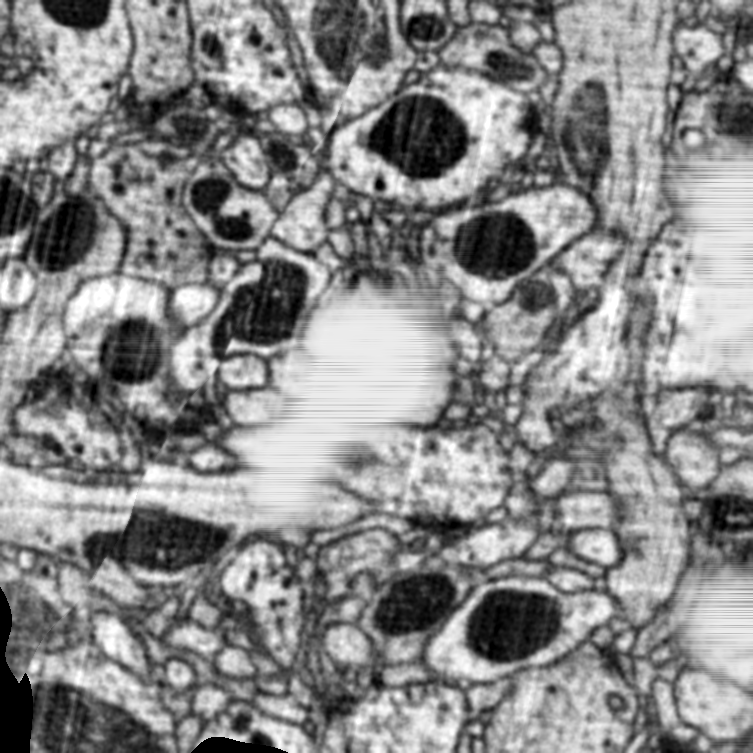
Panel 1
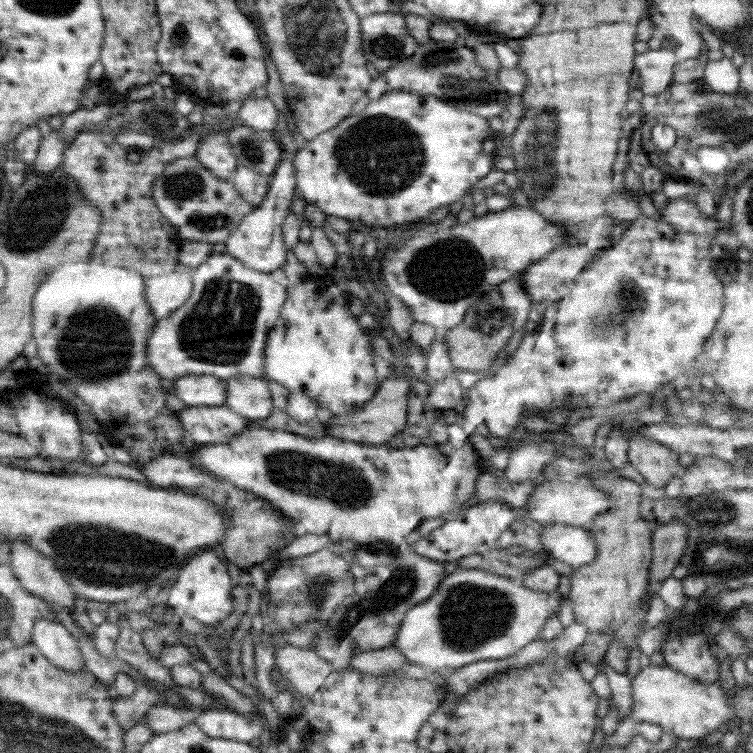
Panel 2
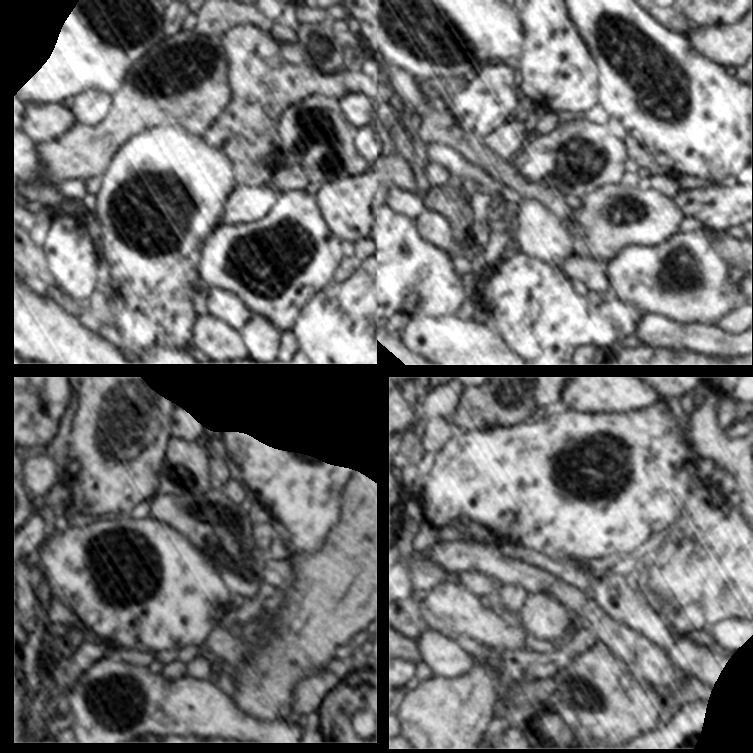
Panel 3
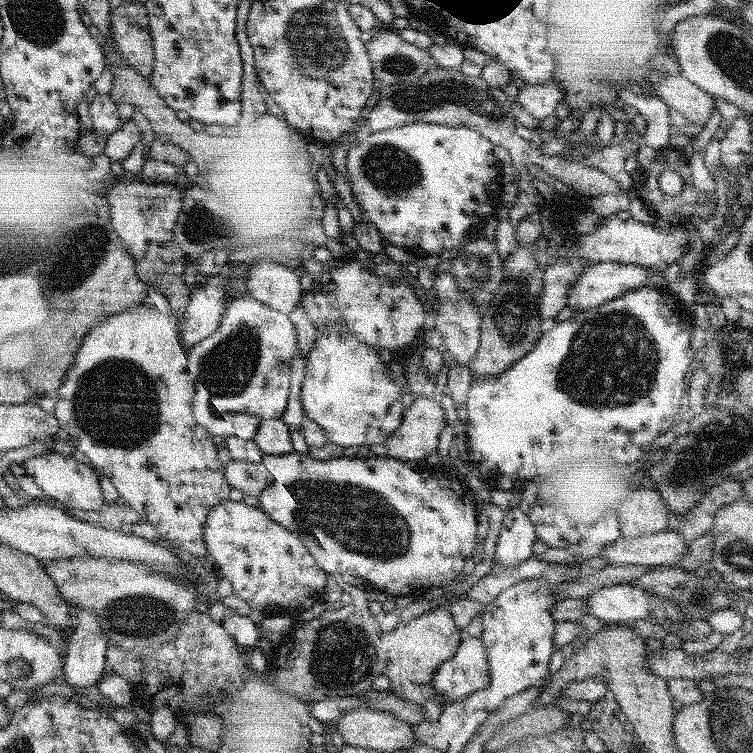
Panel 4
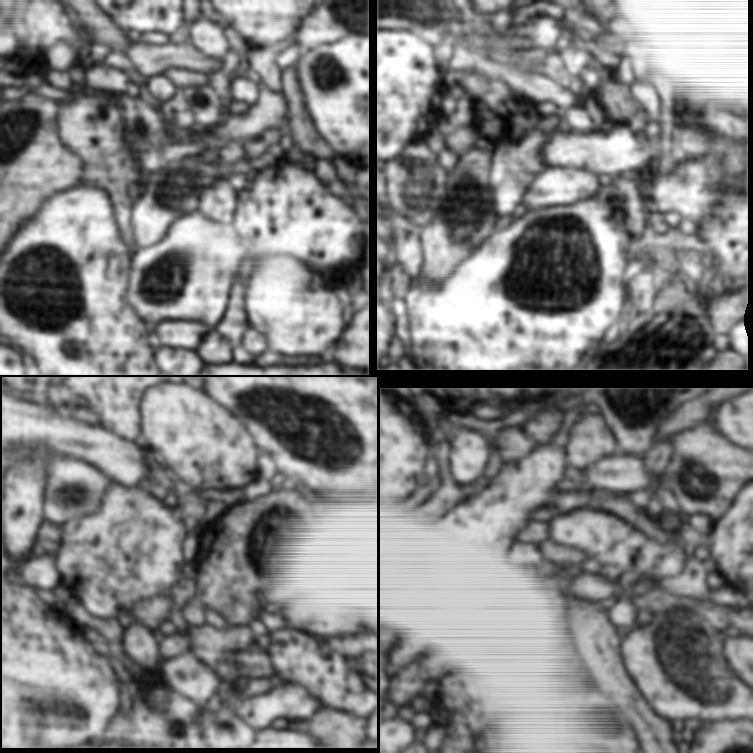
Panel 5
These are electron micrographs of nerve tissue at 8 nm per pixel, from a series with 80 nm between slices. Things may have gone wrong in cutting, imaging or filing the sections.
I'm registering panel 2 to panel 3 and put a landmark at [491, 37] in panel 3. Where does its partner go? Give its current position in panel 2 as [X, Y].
[175, 531]

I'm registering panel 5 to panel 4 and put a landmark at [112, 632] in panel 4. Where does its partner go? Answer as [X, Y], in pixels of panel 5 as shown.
[45, 513]

